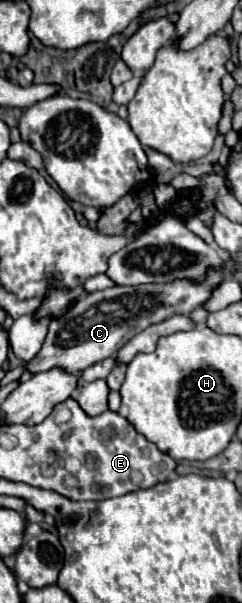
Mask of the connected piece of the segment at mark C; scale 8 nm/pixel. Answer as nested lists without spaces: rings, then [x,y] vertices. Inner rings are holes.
[[[211,271],[207,275],[207,283],[167,283],[167,285],[135,285],[135,287],[111,287],[105,291],[87,293],[67,315],[53,319],[49,323],[49,331],[41,351],[27,363],[23,363],[25,371],[35,375],[49,369],[63,369],[67,373],[79,373],[91,367],[97,361],[113,357],[123,343],[127,343],[133,335],[147,329],[149,325],[161,323],[173,315],[187,315],[195,307],[203,305],[209,297],[211,289],[219,285],[223,279],[223,271]]]

